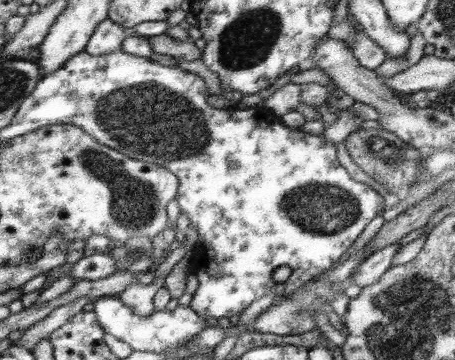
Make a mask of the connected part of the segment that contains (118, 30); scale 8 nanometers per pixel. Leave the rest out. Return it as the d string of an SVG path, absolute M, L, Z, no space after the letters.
M108 18L93 32L93 36L90 38L85 51L92 53L94 56L116 52L121 50L121 44L127 36L126 28L122 28L119 24Z

